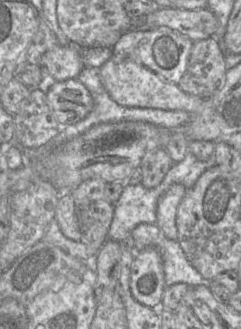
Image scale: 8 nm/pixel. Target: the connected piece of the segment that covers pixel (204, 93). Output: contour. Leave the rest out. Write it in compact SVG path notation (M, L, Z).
M214 36L194 42L179 87L186 93L204 99L211 97L225 78L225 53Z

